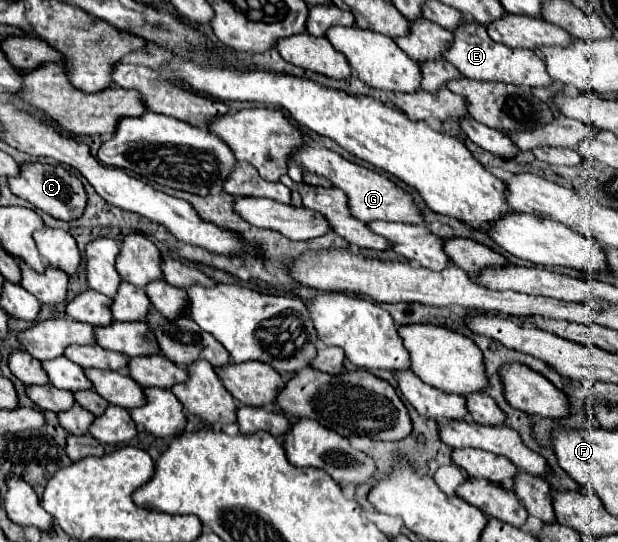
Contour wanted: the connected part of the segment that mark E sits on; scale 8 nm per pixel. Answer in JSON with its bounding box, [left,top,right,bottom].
[444,22,554,86]

